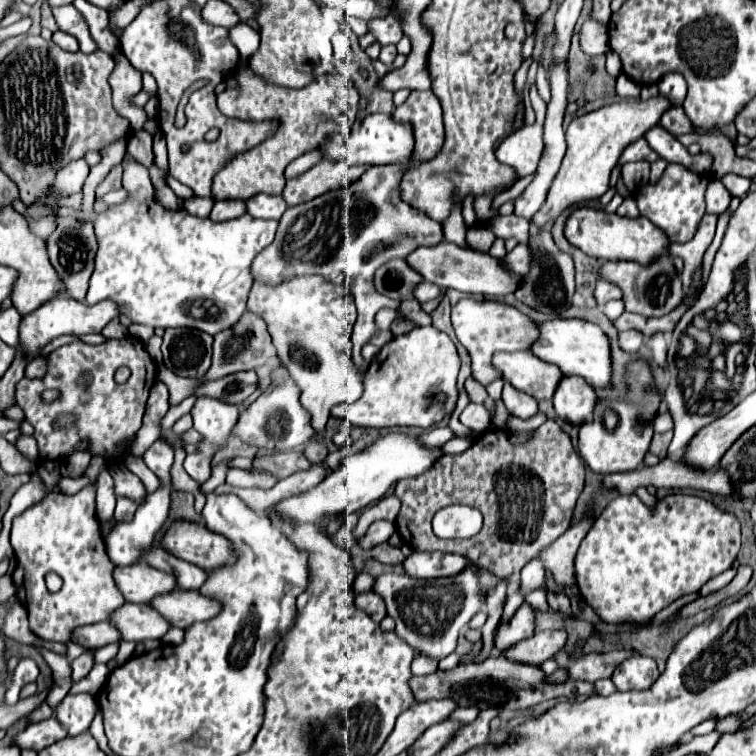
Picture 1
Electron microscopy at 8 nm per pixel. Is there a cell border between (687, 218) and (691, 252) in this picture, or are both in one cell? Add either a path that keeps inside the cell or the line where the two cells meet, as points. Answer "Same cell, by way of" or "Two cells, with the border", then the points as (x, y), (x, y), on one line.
Two cells, with the border (670, 242), (683, 244), (687, 241), (690, 241), (693, 238), (693, 235), (697, 232), (698, 224), (700, 224), (701, 219), (706, 215), (706, 213)

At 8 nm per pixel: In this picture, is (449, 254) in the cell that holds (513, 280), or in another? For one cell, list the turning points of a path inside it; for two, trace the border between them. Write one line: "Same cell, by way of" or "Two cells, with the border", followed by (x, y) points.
Same cell, by way of (482, 262)

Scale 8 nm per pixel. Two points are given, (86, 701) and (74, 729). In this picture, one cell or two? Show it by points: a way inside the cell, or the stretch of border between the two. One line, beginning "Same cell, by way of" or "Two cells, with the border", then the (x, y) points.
Same cell, by way of (82, 725)

